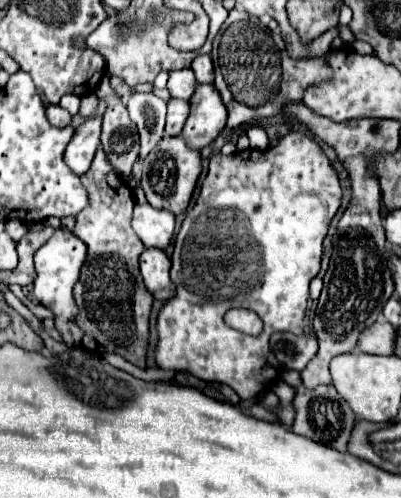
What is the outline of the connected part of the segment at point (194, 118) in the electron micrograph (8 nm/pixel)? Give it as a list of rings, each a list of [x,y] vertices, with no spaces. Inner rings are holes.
[[[198,84],[190,98],[190,116],[184,124],[182,136],[186,142],[194,146],[194,150],[202,150],[208,146],[226,126],[226,108],[214,84]]]

